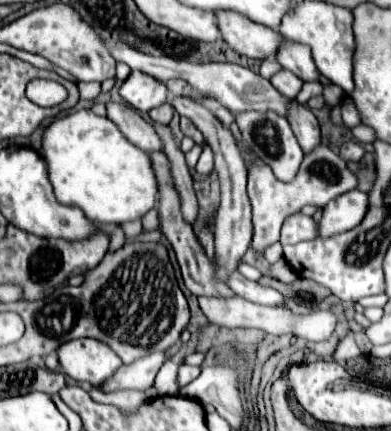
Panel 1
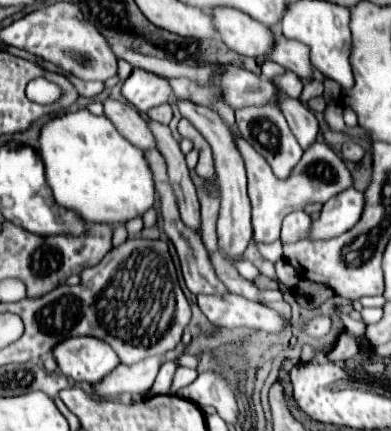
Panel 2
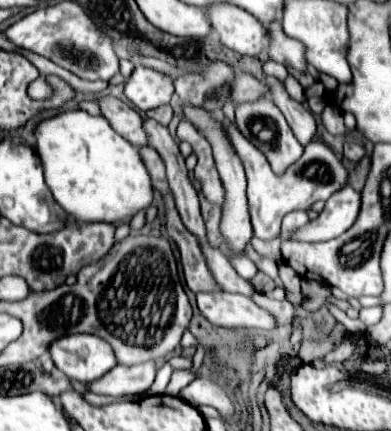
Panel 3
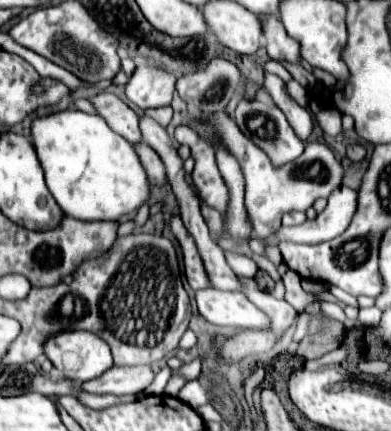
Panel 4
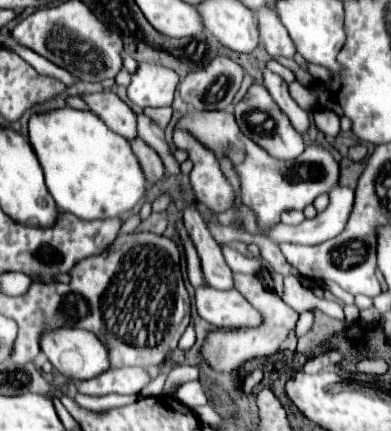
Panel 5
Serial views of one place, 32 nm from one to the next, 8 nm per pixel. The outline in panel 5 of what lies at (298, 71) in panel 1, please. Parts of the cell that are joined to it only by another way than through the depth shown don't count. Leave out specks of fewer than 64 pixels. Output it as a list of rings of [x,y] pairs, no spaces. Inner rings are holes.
[[[260,8],[260,12],[256,12],[256,22],[260,28],[260,40],[272,58],[274,56],[292,58],[296,54],[294,42],[290,40],[290,36],[288,36],[284,24],[280,22],[276,10]]]

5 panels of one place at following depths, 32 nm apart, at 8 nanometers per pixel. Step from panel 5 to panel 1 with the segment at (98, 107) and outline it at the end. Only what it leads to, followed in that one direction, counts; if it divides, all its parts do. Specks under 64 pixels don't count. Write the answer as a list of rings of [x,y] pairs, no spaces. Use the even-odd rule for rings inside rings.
[[[108,102],[106,104],[106,116],[118,126],[118,130],[140,150],[144,152],[154,152],[162,148],[162,142],[158,134],[154,132],[154,126],[146,122],[140,112],[136,112],[128,104],[118,104],[118,102]]]

